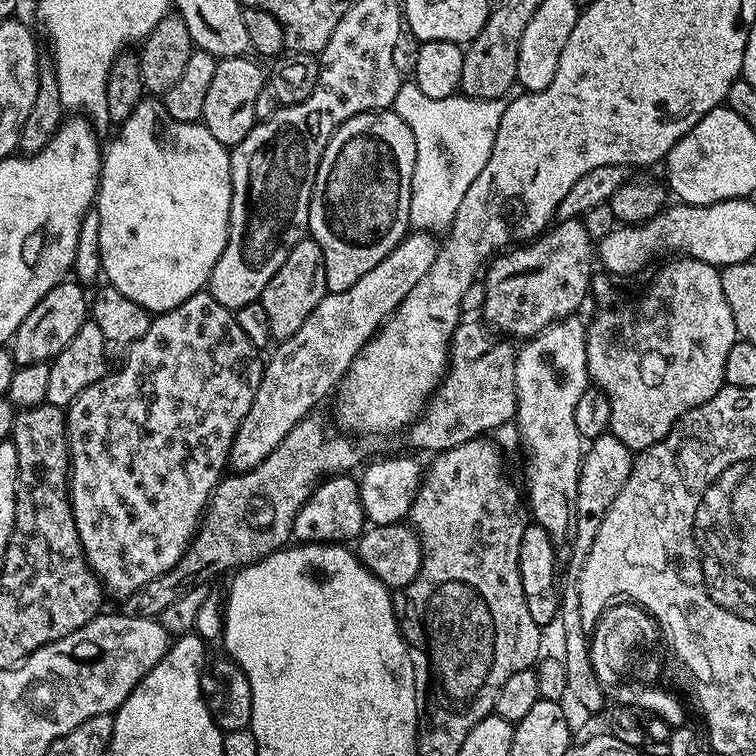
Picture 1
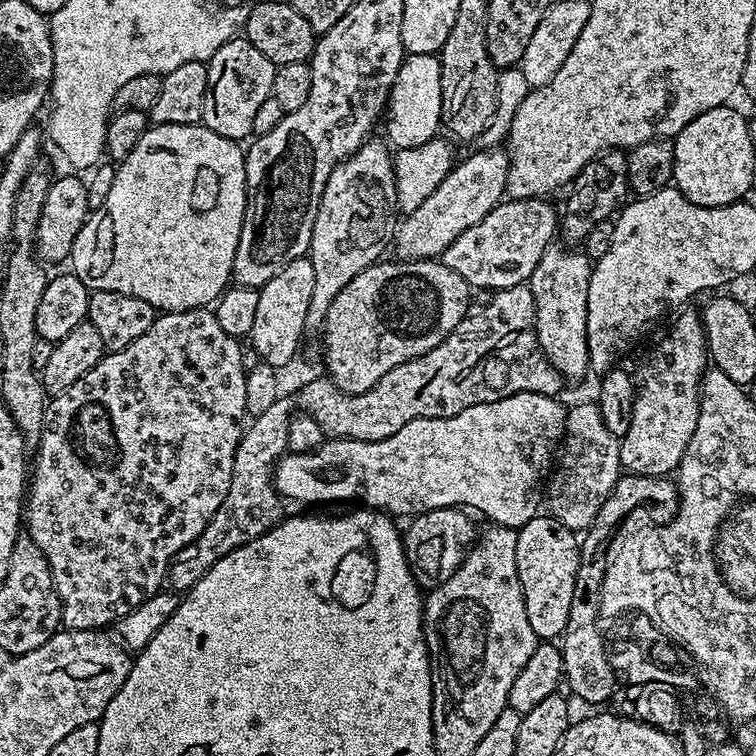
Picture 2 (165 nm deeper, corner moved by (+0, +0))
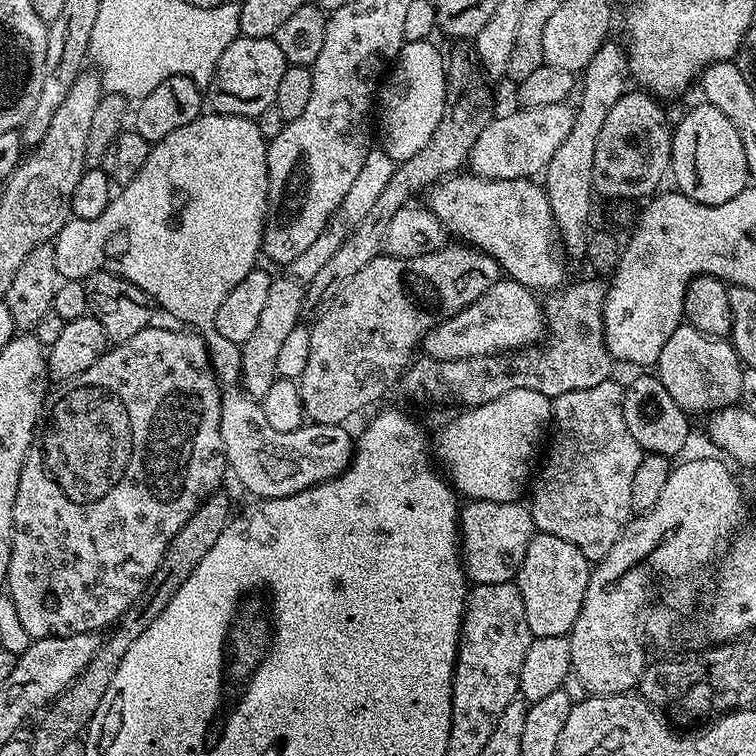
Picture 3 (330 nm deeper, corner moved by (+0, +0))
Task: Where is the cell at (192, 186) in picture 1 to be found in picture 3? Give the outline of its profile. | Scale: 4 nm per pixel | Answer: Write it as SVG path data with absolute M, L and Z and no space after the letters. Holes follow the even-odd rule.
M209 111L194 118L194 122L189 122L187 126L181 126L174 130L174 134L166 134L166 138L155 141L152 144L150 154L138 170L134 179L123 185L109 200L106 210L93 220L69 219L68 223L62 226L62 230L54 237L54 247L56 250L56 261L58 270L64 280L83 281L85 276L92 272L112 272L116 276L126 278L126 282L134 282L143 292L149 293L161 309L171 312L179 318L186 316L196 316L200 312L199 304L202 307L211 309L214 300L200 296L196 292L216 292L223 294L234 290L246 274L250 274L252 269L257 267L262 256L262 245L264 243L264 221L268 218L268 167L266 166L266 154L268 153L268 141L265 140L262 130L258 130L255 119L247 116L224 116L220 112Z

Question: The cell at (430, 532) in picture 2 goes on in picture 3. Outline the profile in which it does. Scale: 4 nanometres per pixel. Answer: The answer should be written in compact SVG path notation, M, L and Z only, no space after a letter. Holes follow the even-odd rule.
M468 500L467 503L459 509L458 512L458 532L462 537L462 563L464 566L464 575L468 577L469 581L473 585L477 584L510 584L516 579L516 575L520 572L520 567L522 566L522 558L526 558L526 546L530 546L532 537L534 535L534 525L532 522L531 511L527 507L523 508L523 503L517 502L511 504L510 502L486 502L485 500Z

